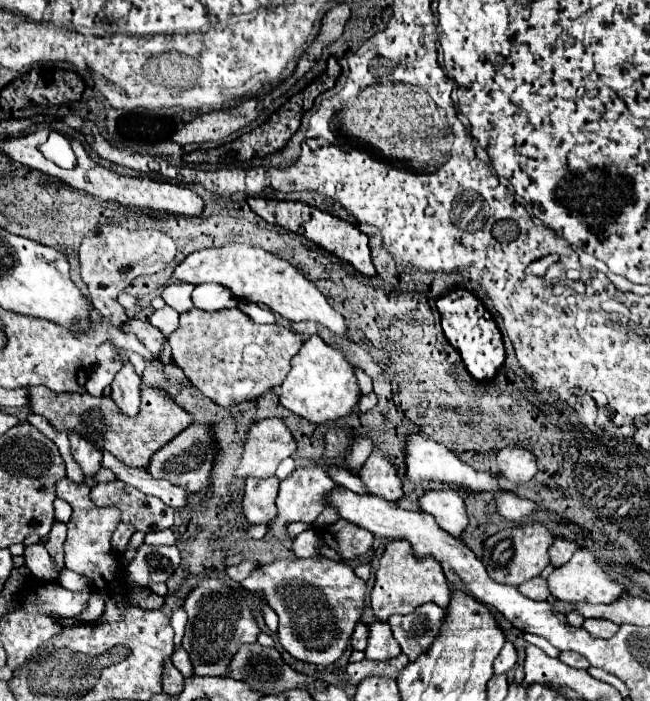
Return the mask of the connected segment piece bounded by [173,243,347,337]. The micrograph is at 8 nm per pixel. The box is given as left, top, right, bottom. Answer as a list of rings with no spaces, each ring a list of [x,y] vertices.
[[[233,243],[233,245],[225,245],[225,247],[195,251],[175,267],[173,277],[183,283],[191,283],[191,285],[219,283],[219,285],[231,289],[231,293],[235,297],[239,297],[243,301],[251,301],[251,303],[263,303],[273,313],[279,313],[281,317],[289,319],[291,323],[315,321],[315,323],[325,325],[339,337],[347,335],[347,325],[345,325],[343,315],[339,315],[327,303],[327,299],[321,295],[321,291],[311,281],[307,281],[289,261],[275,257],[273,253],[269,253],[257,245]]]

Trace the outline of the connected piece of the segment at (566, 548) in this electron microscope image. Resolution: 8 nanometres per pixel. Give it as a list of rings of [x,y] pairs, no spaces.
[[[555,539],[555,543],[549,547],[549,563],[557,569],[557,567],[565,565],[575,551],[577,551],[577,543],[575,541]]]

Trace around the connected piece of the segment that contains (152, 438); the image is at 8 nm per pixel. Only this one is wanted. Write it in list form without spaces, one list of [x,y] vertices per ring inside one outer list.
[[[145,385],[141,387],[141,411],[135,419],[125,417],[109,397],[93,397],[89,393],[53,393],[47,387],[27,387],[27,391],[31,411],[43,415],[57,431],[73,431],[83,439],[89,439],[91,445],[113,453],[129,467],[145,467],[157,449],[169,443],[193,421],[165,393]]]

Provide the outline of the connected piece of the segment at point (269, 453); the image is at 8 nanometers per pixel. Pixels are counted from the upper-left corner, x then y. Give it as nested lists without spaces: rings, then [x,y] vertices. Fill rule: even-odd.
[[[277,417],[251,425],[243,439],[243,453],[235,469],[237,477],[271,477],[277,465],[295,453],[295,441]]]

